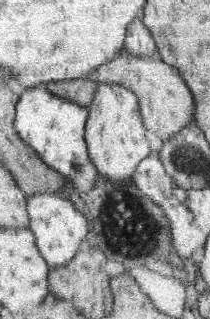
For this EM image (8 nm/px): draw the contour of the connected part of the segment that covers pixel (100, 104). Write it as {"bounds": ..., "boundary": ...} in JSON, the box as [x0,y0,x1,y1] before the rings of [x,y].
{"bounds":[86,83,153,184],"boundary":[[[119,83],[99,84],[88,110],[86,141],[98,173],[115,184],[133,181],[138,166],[153,152],[147,141],[150,132],[146,129],[138,96]]]}

